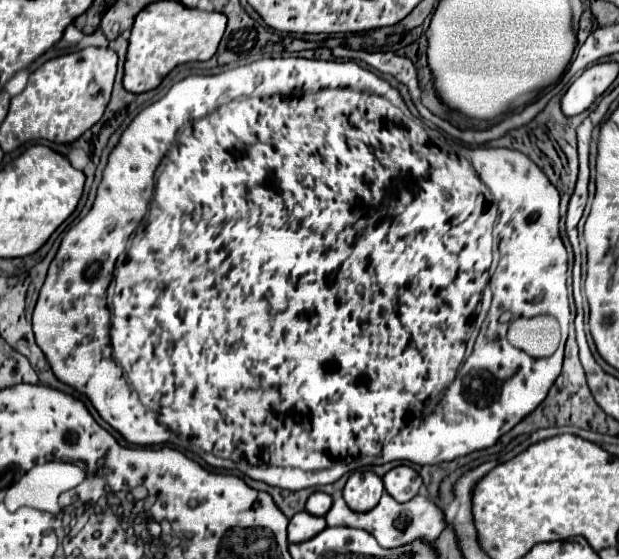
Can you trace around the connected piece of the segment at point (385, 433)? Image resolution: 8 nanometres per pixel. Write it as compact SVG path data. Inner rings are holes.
M293 56L264 58L212 76L188 76L176 82L166 96L140 110L110 152L94 206L68 230L50 264L32 313L36 344L46 354L54 376L86 394L100 418L120 432L126 442L136 446L174 444L186 450L204 450L234 462L246 460L254 466L242 468L248 476L284 490L332 484L346 472L384 464L384 448L398 432L400 450L394 454L394 460L420 466L450 462L458 456L494 446L502 434L512 430L546 398L560 374L570 308L566 290L568 254L558 230L558 204L558 190L526 154L505 147L485 146L458 148L458 152L454 152L438 130L428 128L420 118L410 114L396 88L356 62L304 60ZM164 156L168 162L154 186L154 172ZM110 278L116 282L112 312L106 306L106 286L110 286ZM506 310L510 310L514 318L526 316L528 312L554 316L562 328L560 348L548 358L532 358L514 348L506 340L506 326L498 322L500 314Z

